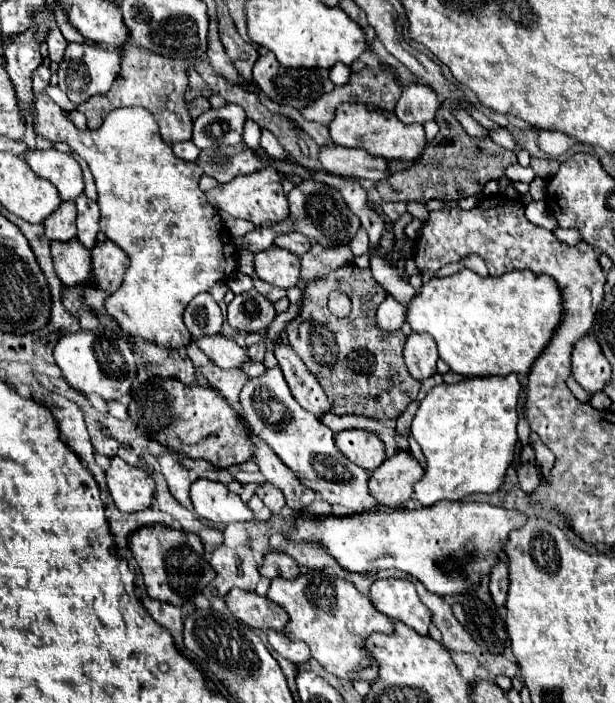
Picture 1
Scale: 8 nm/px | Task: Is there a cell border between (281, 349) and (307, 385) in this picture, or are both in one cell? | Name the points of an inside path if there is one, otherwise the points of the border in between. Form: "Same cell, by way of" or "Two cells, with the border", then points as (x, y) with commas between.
Same cell, by way of (298, 366)

